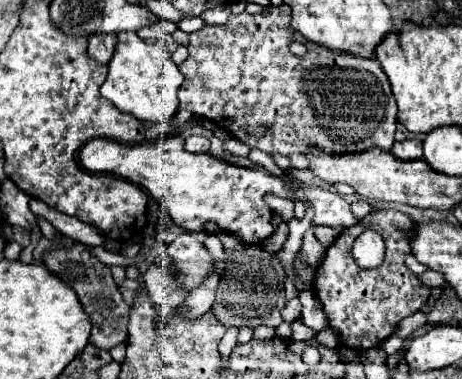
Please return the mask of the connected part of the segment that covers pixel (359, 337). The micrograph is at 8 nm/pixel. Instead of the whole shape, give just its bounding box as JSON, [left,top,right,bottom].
[313,211,429,351]

